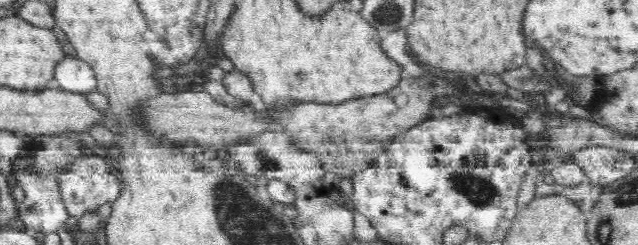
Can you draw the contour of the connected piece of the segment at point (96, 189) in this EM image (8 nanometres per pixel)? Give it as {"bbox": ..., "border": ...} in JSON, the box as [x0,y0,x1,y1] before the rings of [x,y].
{"bbox":[61,155,123,218],"border":[[[84,155],[74,160],[61,175],[61,192],[70,216],[79,218],[86,209],[97,209],[103,203],[115,202],[123,189],[122,180],[118,179],[104,158]]]}

